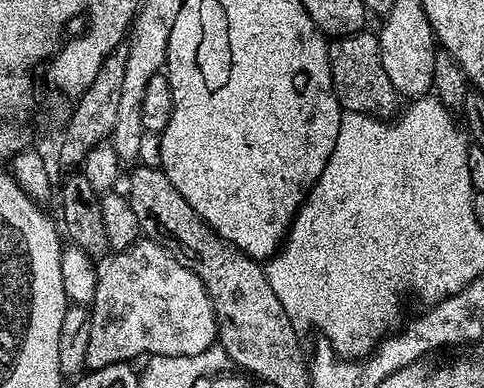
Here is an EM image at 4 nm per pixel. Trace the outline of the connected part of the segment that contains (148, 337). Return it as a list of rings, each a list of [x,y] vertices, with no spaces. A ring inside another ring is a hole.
[[[142,237],[113,258],[106,268],[97,272],[95,297],[88,307],[91,332],[86,365],[89,370],[151,355],[195,355],[215,346],[218,317],[212,301],[200,277],[189,271],[177,254],[149,237]]]

